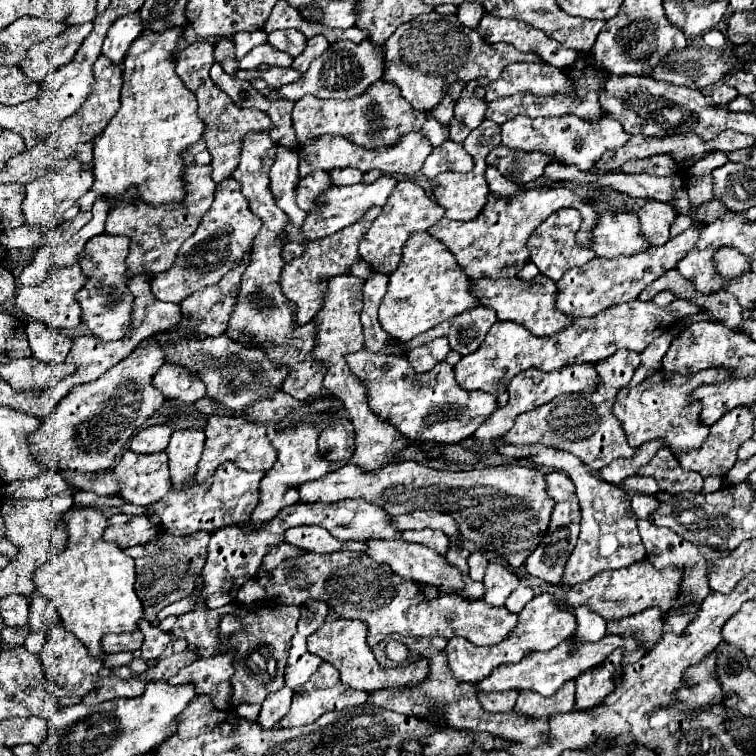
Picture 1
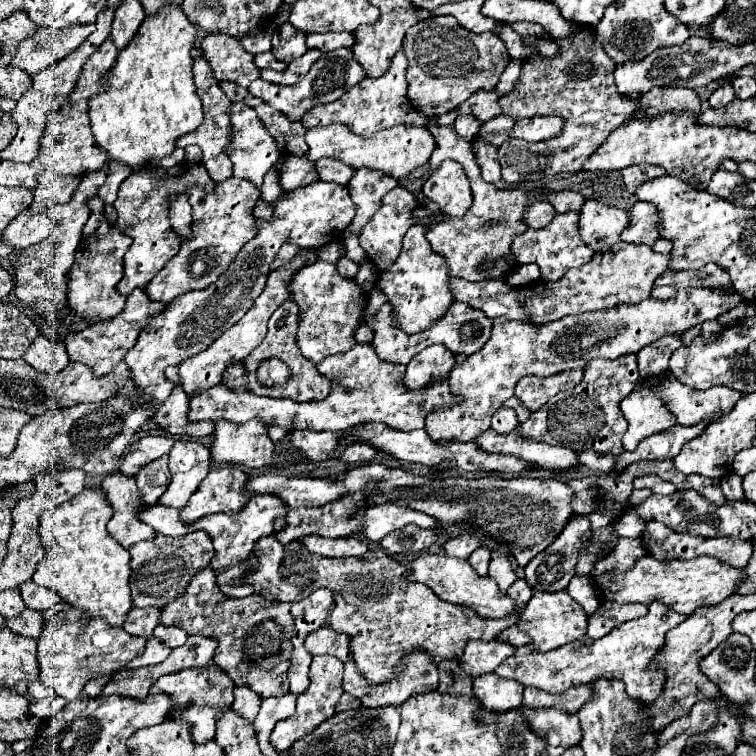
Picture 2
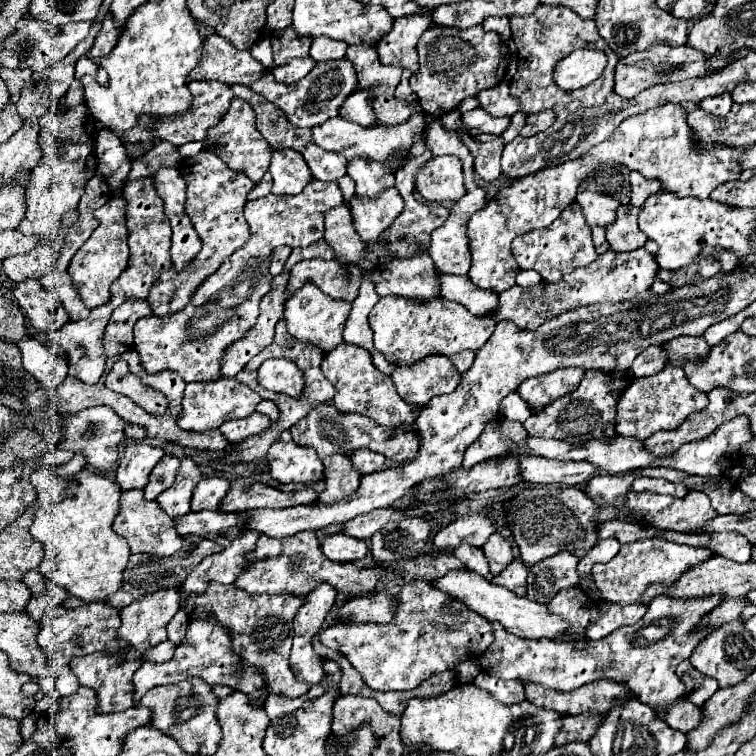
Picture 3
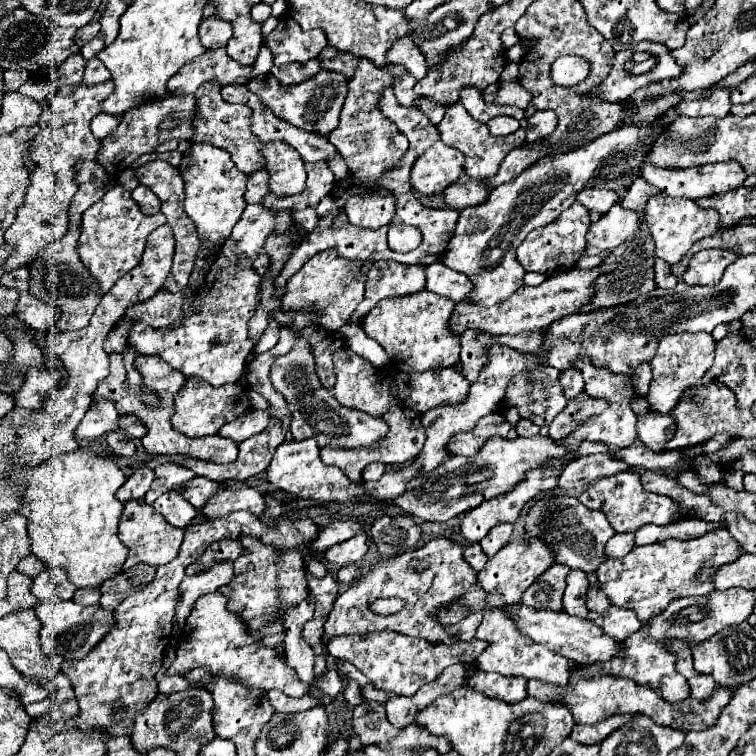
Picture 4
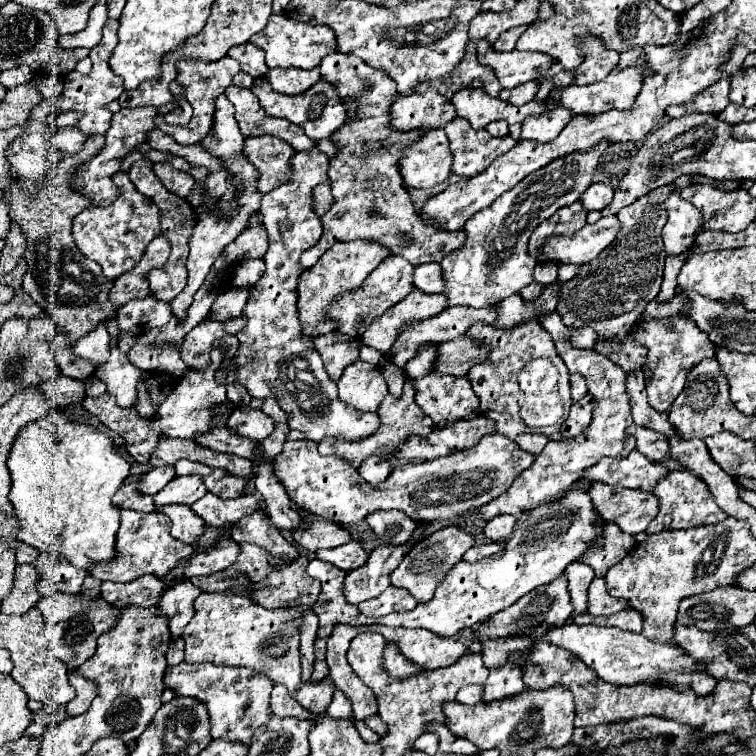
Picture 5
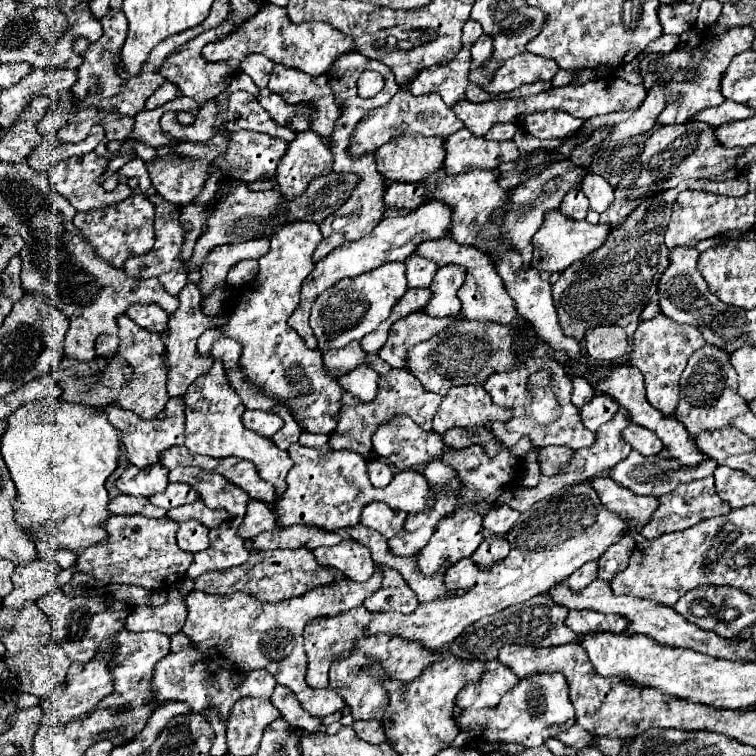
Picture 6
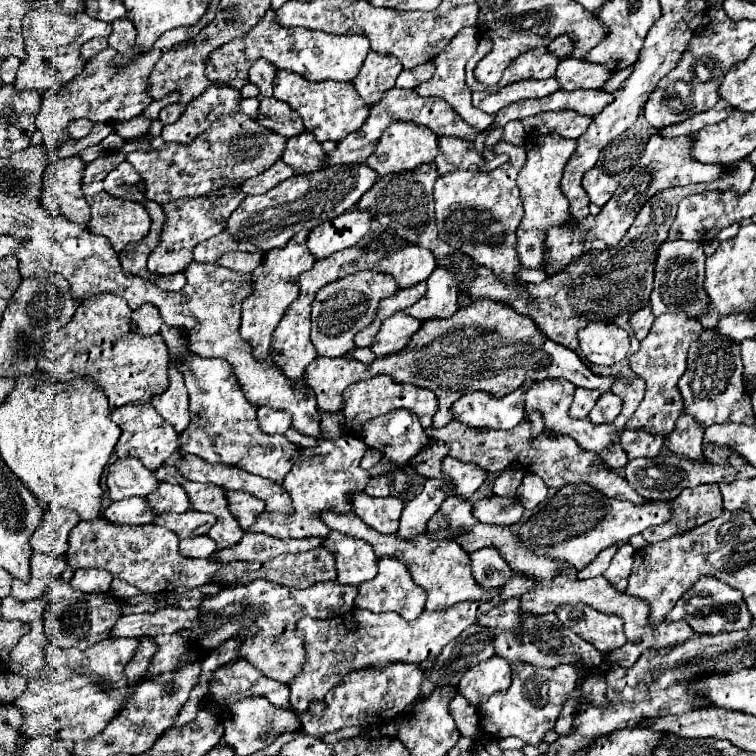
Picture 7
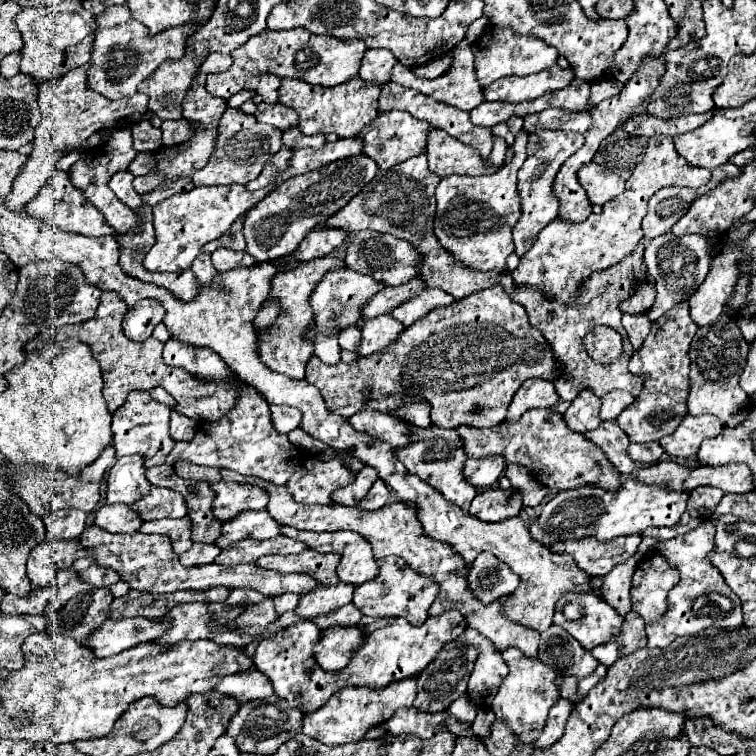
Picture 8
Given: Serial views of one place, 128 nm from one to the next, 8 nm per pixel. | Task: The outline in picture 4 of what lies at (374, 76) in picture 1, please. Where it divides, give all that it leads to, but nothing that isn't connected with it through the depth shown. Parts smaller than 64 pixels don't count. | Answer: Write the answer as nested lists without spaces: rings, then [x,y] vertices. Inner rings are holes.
[[[320,70],[316,76],[310,80],[298,84],[298,86],[284,86],[274,80],[270,74],[262,74],[252,78],[248,84],[248,90],[260,96],[260,100],[282,120],[294,124],[296,128],[308,130],[308,132],[318,132],[318,134],[330,134],[338,126],[338,116],[348,92],[348,80],[342,72],[330,72],[330,70]]]

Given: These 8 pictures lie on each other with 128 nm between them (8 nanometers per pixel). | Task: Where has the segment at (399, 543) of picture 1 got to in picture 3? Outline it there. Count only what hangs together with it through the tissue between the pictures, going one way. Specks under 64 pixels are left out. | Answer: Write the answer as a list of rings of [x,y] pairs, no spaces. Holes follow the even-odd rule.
[[[456,568],[456,570],[448,570],[448,574],[434,578],[430,582],[434,588],[438,588],[440,592],[458,598],[460,602],[464,602],[470,610],[478,612],[480,616],[484,616],[490,622],[500,622],[508,632],[522,636],[522,638],[552,638],[558,640],[562,638],[562,632],[566,632],[566,622],[554,614],[548,612],[548,608],[544,604],[538,604],[530,598],[522,598],[516,596],[514,592],[510,592],[508,588],[502,588],[498,584],[492,584],[488,578],[480,576],[474,570],[468,568]]]

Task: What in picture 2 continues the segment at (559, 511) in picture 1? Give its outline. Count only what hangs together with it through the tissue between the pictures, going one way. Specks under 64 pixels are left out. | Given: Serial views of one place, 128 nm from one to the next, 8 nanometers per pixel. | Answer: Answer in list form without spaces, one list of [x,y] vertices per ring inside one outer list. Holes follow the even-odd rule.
[[[580,514],[570,516],[566,526],[562,528],[562,532],[554,538],[554,542],[544,552],[540,552],[536,558],[532,558],[528,562],[528,566],[524,568],[524,576],[526,576],[526,582],[530,584],[530,588],[534,588],[536,592],[566,590],[570,578],[574,576],[578,548],[582,546],[582,540],[586,540],[586,536],[590,536],[590,524],[588,524],[586,516],[580,516]]]

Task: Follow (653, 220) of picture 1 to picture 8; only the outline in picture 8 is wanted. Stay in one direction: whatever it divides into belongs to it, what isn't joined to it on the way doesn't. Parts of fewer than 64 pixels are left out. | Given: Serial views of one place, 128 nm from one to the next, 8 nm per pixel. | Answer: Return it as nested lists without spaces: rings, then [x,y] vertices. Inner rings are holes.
[[[538,130],[538,132],[530,134],[528,158],[526,158],[524,166],[518,170],[518,194],[520,194],[520,204],[522,204],[522,216],[520,216],[518,224],[514,226],[514,244],[516,244],[518,256],[528,252],[532,248],[538,232],[558,216],[558,198],[554,196],[552,182],[554,182],[560,166],[566,162],[566,158],[572,156],[582,144],[584,144],[584,136],[574,134],[574,132]]]

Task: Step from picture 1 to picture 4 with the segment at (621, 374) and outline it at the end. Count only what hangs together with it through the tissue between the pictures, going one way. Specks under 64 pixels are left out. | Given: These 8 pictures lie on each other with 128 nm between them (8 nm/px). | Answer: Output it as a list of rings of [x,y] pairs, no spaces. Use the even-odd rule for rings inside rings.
[[[580,392],[574,400],[566,404],[566,408],[552,420],[548,426],[548,436],[552,440],[564,440],[568,438],[578,426],[592,420],[594,416],[602,414],[608,408],[608,402],[602,398],[592,398],[586,392]],[[522,418],[516,424],[516,432],[518,432],[518,436],[536,436],[538,434],[538,426],[530,418]]]

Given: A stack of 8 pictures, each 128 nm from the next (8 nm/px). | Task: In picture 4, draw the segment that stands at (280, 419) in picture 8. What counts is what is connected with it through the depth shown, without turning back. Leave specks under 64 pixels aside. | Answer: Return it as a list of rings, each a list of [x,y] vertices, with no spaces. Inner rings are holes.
[[[250,410],[250,412],[244,412],[238,420],[230,422],[230,424],[224,424],[220,428],[220,434],[224,438],[230,438],[234,442],[242,442],[258,432],[262,432],[270,422],[270,414],[268,412],[262,412],[262,410]]]

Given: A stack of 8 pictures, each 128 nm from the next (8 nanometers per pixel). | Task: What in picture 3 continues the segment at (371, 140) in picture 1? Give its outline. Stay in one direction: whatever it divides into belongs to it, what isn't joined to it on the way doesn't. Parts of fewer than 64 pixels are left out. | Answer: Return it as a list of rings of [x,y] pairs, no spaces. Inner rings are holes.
[[[422,12],[422,16],[406,16],[394,20],[392,30],[380,40],[378,44],[378,56],[382,64],[402,66],[412,73],[419,70],[418,52],[414,52],[414,44],[418,42],[418,36],[432,24],[430,12]],[[374,88],[354,90],[344,100],[344,104],[340,106],[338,116],[344,118],[344,120],[350,120],[350,122],[356,122],[356,124],[360,124],[364,128],[376,128],[376,126],[380,126],[378,120],[376,120],[374,108],[372,108],[372,100],[370,100],[370,92],[372,90]]]

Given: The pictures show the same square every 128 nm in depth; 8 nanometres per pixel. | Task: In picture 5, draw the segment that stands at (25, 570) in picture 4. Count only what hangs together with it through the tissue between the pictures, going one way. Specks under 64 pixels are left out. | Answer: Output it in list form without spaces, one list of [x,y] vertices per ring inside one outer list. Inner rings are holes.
[[[16,542],[14,546],[16,546],[16,562],[18,562],[18,564],[34,564],[34,562],[36,562],[36,558],[40,556],[40,554],[38,554],[38,550],[30,548],[28,544]]]

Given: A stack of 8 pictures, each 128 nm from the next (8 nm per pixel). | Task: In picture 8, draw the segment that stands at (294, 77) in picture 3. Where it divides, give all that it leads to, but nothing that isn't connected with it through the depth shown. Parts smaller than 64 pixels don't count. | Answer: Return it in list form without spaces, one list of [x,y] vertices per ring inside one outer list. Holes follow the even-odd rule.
[[[358,76],[338,86],[314,86],[304,80],[282,80],[278,88],[278,102],[296,110],[300,116],[300,130],[308,136],[314,134],[338,134],[340,138],[358,136],[378,116],[378,92],[374,84],[362,84]]]

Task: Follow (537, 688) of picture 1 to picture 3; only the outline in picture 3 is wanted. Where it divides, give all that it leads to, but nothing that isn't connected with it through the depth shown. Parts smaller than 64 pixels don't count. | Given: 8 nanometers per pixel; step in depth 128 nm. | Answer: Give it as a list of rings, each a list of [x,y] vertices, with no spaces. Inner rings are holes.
[[[656,596],[642,620],[632,626],[622,626],[618,628],[618,632],[612,632],[610,636],[596,642],[590,638],[582,638],[576,642],[558,642],[548,638],[526,640],[506,632],[500,624],[494,624],[496,640],[488,648],[480,664],[494,676],[534,682],[560,692],[572,692],[582,684],[594,680],[614,680],[628,686],[640,702],[652,708],[666,708],[684,696],[682,682],[676,676],[676,666],[686,660],[692,654],[694,646],[698,646],[698,642],[704,638],[704,634],[690,636],[690,630],[706,612],[710,612],[718,604],[718,596],[694,600]]]

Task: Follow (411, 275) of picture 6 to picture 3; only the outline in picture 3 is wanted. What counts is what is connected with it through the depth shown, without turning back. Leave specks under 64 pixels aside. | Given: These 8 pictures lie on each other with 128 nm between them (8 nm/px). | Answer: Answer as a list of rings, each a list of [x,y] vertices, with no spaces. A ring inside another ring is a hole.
[[[440,274],[440,290],[446,300],[466,306],[476,316],[492,314],[498,308],[498,294],[478,288],[468,276]]]

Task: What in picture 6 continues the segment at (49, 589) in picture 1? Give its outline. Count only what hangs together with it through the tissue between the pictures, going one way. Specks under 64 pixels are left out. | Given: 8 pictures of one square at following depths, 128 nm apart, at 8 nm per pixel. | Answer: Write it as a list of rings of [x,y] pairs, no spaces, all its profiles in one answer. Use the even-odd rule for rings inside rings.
[[[66,400],[24,404],[8,418],[2,456],[18,492],[14,512],[20,528],[36,538],[36,532],[52,522],[56,534],[50,540],[76,556],[90,544],[106,540],[108,532],[102,526],[110,518],[110,498],[104,484],[118,468],[120,440],[118,430],[110,426],[102,412]]]

